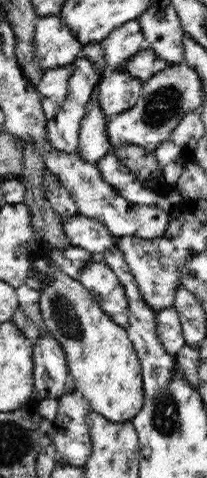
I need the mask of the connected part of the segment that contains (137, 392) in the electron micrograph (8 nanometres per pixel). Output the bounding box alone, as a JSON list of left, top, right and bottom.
[31,253,146,422]

